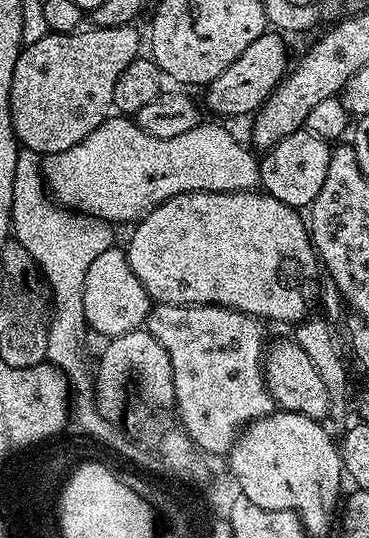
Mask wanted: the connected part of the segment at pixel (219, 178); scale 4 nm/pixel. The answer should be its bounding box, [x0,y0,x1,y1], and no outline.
[42,114,260,226]

